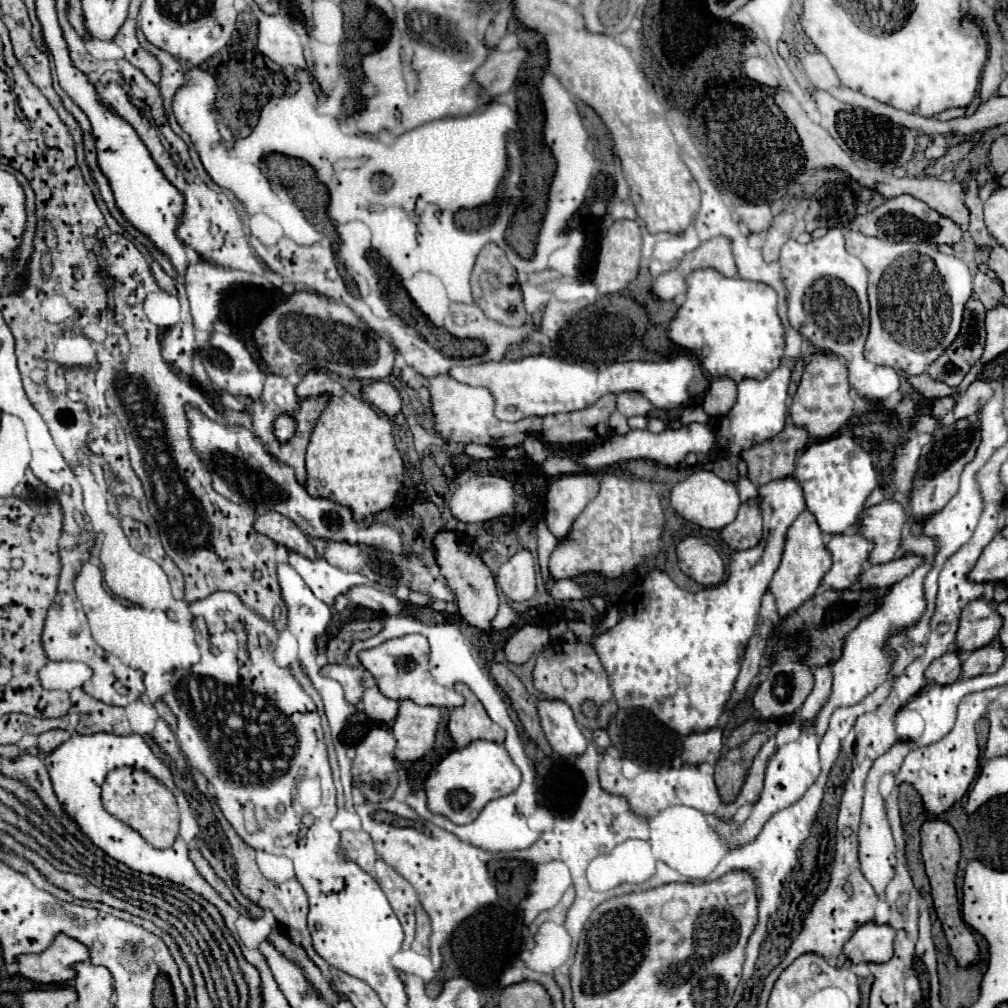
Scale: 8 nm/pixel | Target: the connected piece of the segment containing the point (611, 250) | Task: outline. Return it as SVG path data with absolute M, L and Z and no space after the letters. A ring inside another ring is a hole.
M618 220L614 222L606 236L600 242L600 256L598 256L598 268L594 276L594 284L600 294L616 294L624 290L638 274L638 262L640 262L640 248L642 248L642 232L640 226L632 220Z

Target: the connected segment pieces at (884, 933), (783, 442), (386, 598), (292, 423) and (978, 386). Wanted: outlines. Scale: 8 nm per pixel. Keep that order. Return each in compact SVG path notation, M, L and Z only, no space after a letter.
M874 922L864 924L856 930L856 934L846 942L844 954L852 960L852 964L888 962L894 954L892 950L894 930L890 926L878 926Z
M788 424L770 442L752 446L748 452L742 454L748 464L748 480L760 488L772 480L790 478L796 464L796 452L800 452L806 444L806 430Z
M352 586L346 596L350 602L370 608L370 610L376 610L376 612L380 612L380 610L386 614L402 612L402 602L394 594L376 590L372 586Z
M280 414L276 420L274 420L274 436L286 444L296 432L296 420L292 418L292 414Z
M974 380L968 390L956 400L956 406L952 410L954 420L962 420L962 418L970 418L972 414L976 414L980 410L980 406L984 402L988 402L988 398L992 396L992 388L982 382L982 380Z

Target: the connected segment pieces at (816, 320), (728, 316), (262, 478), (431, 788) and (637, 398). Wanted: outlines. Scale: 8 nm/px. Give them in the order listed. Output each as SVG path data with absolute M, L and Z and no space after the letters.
M832 228L826 236L800 244L788 240L780 252L782 282L788 290L788 320L816 350L842 356L850 370L850 386L870 404L888 400L898 392L900 376L894 368L868 362L862 354L868 336L868 296L864 264L844 246L840 228Z
M712 268L692 272L686 278L686 286L686 302L672 318L666 336L676 346L694 354L698 352L698 360L702 360L710 380L764 380L780 366L784 326L776 314L776 292L770 286L740 278L724 278Z
M186 404L184 408L186 420L188 420L188 434L190 444L194 452L202 458L206 470L212 476L212 488L226 496L228 500L244 506L252 506L256 512L280 512L282 516L290 518L296 526L300 526L302 532L326 540L346 540L346 542L360 542L360 544L374 544L384 546L384 550L396 550L404 552L402 538L396 530L384 524L368 524L362 526L354 520L352 510L348 506L342 506L338 502L332 502L328 498L314 498L302 488L290 466L280 464L274 460L260 440L244 426L238 424L222 424L206 414L202 414L198 408Z
M472 740L468 746L452 750L430 770L424 782L424 792L428 798L428 810L432 814L444 816L454 824L468 824L478 818L478 814L490 800L514 792L518 784L520 770L510 760L502 744L488 740Z
M622 392L618 396L618 412L624 414L626 418L630 418L630 416L646 416L650 412L650 408L652 408L652 404L642 394Z

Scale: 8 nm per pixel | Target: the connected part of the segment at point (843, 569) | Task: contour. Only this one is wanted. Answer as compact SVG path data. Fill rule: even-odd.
M834 534L826 542L826 548L832 554L832 568L822 578L822 586L838 592L848 590L856 584L862 564L872 550L872 542L868 542L860 534Z

